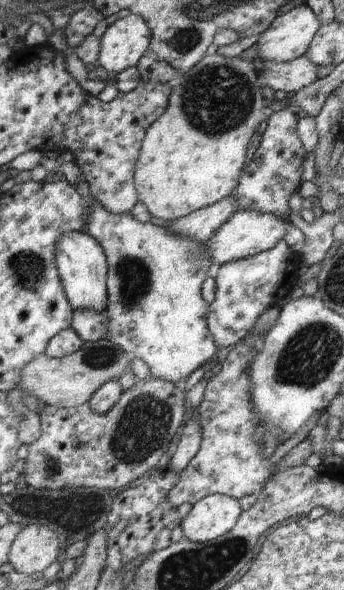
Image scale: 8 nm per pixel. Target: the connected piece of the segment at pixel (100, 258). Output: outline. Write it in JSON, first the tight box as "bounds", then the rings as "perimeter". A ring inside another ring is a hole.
{"bounds":[57,230,109,312],"perimeter":[[[87,230],[65,232],[57,242],[57,265],[73,310],[98,309],[104,312],[109,300],[109,261],[105,249]]]}

